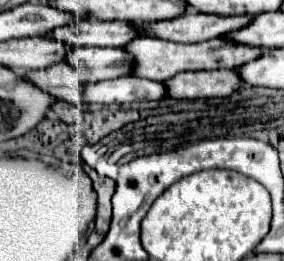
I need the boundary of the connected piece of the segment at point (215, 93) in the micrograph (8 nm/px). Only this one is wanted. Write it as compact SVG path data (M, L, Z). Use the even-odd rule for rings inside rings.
M210 70L210 72L186 72L166 82L170 98L224 98L240 90L242 78L238 70Z

